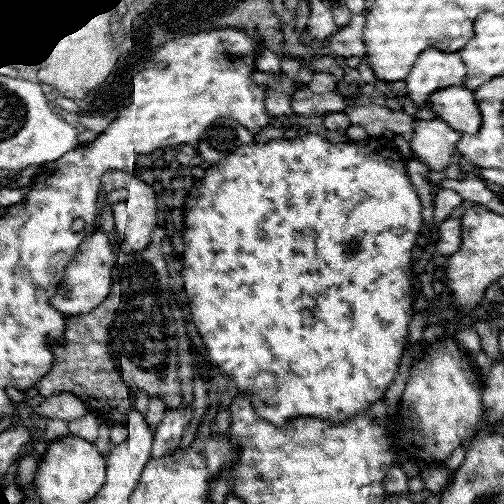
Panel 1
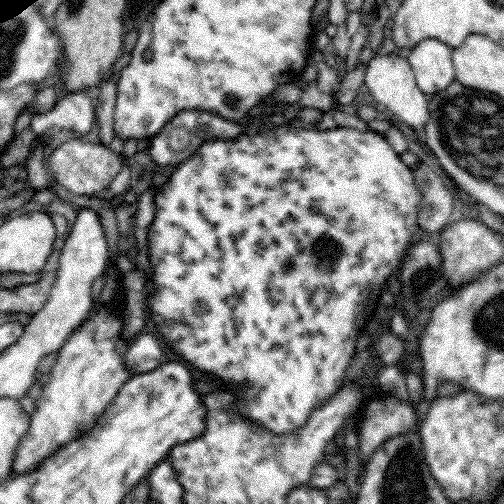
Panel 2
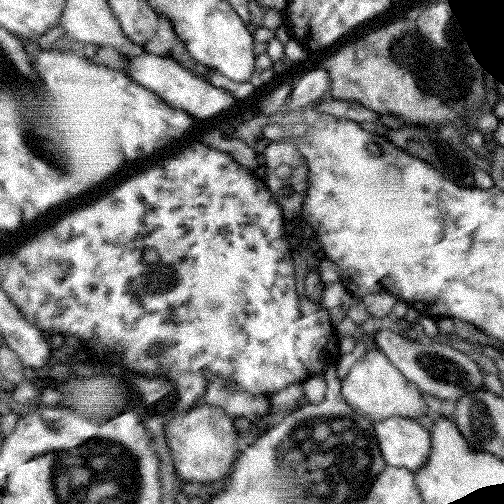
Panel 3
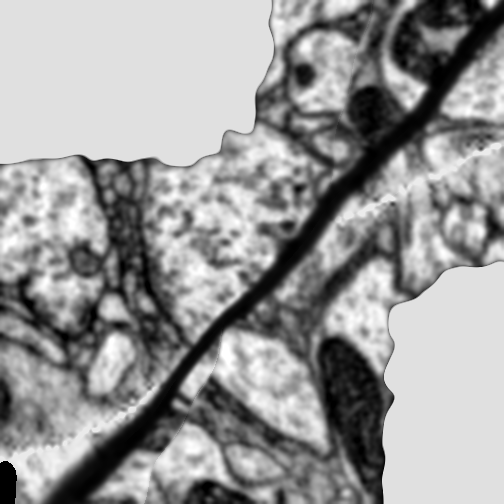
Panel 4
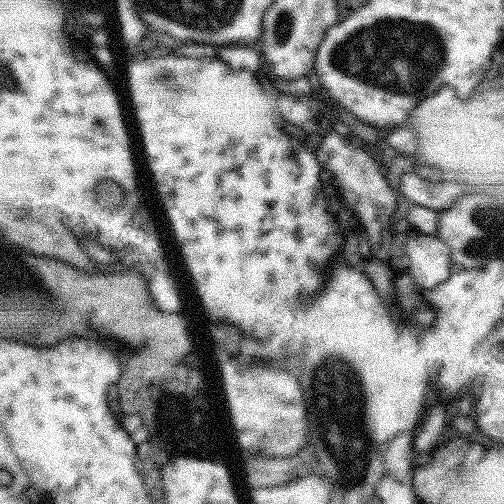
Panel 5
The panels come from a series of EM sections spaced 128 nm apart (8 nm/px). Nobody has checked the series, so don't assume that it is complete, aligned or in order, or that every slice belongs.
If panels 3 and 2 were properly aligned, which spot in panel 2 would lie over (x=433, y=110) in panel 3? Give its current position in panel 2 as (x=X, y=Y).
(x=112, y=0)

